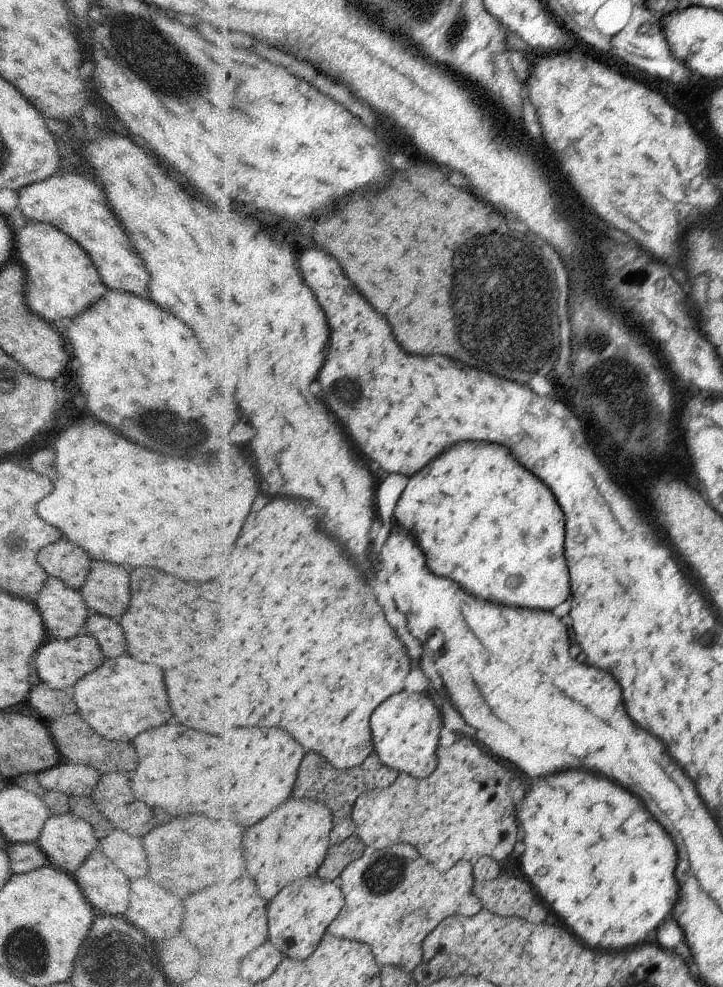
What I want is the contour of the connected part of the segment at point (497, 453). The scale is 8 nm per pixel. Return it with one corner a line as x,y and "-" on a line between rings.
458,444
412,478
398,506
398,520
416,532
428,552
430,568
454,578
472,596
524,608
554,610
570,594
568,566
564,560
564,514
550,488
522,468
514,456
494,444

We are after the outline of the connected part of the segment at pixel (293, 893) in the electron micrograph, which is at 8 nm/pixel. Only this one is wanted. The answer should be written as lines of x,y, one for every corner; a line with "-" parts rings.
318,874
310,876
308,878
293,882
289,884
284,890
279,893
274,900
271,900
269,903
269,923
270,923
270,940
278,947
282,952
284,952
286,957
292,957
298,960
309,959
313,954
316,954
316,950
320,948
320,945
323,943
324,937
327,935
329,928
339,919
340,914
347,907
347,893
343,891
343,887
340,881
329,881
325,878
320,877

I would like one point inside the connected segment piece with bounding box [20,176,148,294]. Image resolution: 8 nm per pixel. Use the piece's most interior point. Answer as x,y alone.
73,204

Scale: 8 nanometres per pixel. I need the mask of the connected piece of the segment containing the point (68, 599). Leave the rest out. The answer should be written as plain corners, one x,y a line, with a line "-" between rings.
48,577
44,588
32,598
38,609
49,638
68,640
79,634
91,611
82,598
81,591
70,588
61,578

